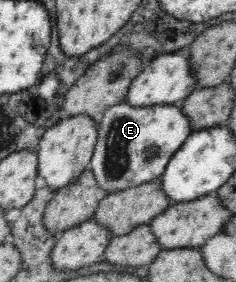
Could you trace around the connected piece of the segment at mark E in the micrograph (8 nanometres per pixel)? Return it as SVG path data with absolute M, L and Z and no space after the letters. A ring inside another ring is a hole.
M126 100L105 110L97 126L98 138L90 159L90 169L101 189L108 193L159 179L168 161L192 132L182 104L135 107ZM149 145L158 147L160 154L156 158L144 159L143 151Z

